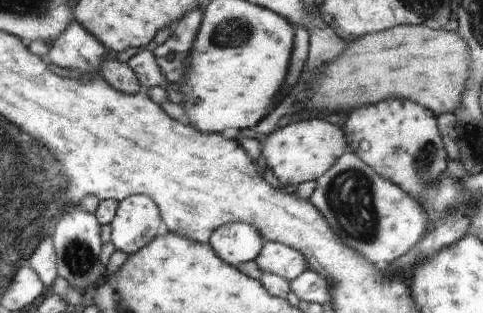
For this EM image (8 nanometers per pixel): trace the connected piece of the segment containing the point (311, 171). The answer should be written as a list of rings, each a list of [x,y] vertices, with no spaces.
[[[308,119],[292,122],[277,128],[261,143],[267,167],[275,174],[284,188],[297,186],[307,180],[319,180],[337,159],[348,150],[343,129],[324,119]]]

